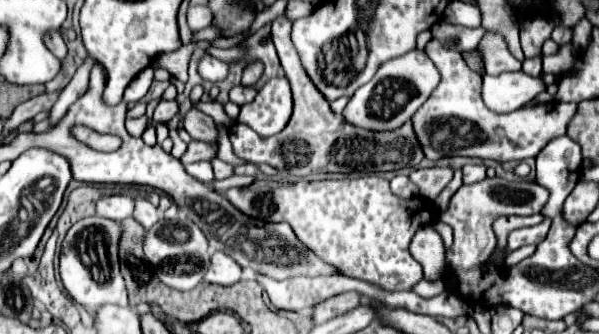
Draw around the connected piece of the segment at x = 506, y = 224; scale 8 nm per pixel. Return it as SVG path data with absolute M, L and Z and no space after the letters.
M541 213L531 214L531 216L501 216L501 218L493 224L493 230L495 230L495 236L497 236L497 250L501 250L501 252L507 250L507 236L509 236L511 230L541 224L543 218L545 218L545 216Z

